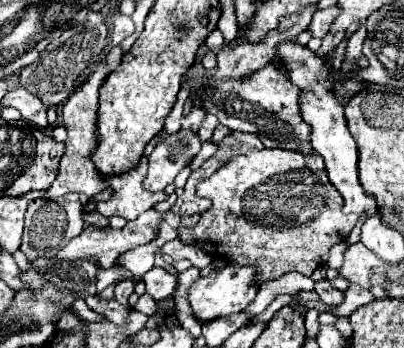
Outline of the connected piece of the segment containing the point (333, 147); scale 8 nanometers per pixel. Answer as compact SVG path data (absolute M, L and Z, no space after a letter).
M297 42L281 44L277 56L281 56L281 60L289 60L289 80L301 88L301 114L313 128L313 136L311 136L313 150L323 156L329 182L343 196L341 210L345 214L353 212L353 214L373 216L377 204L371 196L365 196L365 192L361 192L361 184L357 180L357 154L359 154L357 144L353 142L353 136L349 136L343 104L335 96L335 82L331 78L327 60L315 56L307 46L299 46Z

